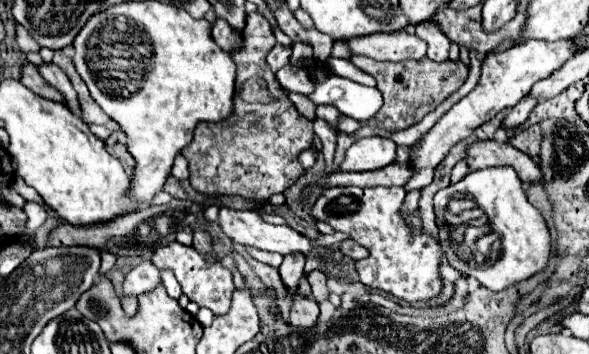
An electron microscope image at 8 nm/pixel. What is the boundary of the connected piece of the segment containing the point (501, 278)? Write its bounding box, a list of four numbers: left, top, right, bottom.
[434,168,552,292]

